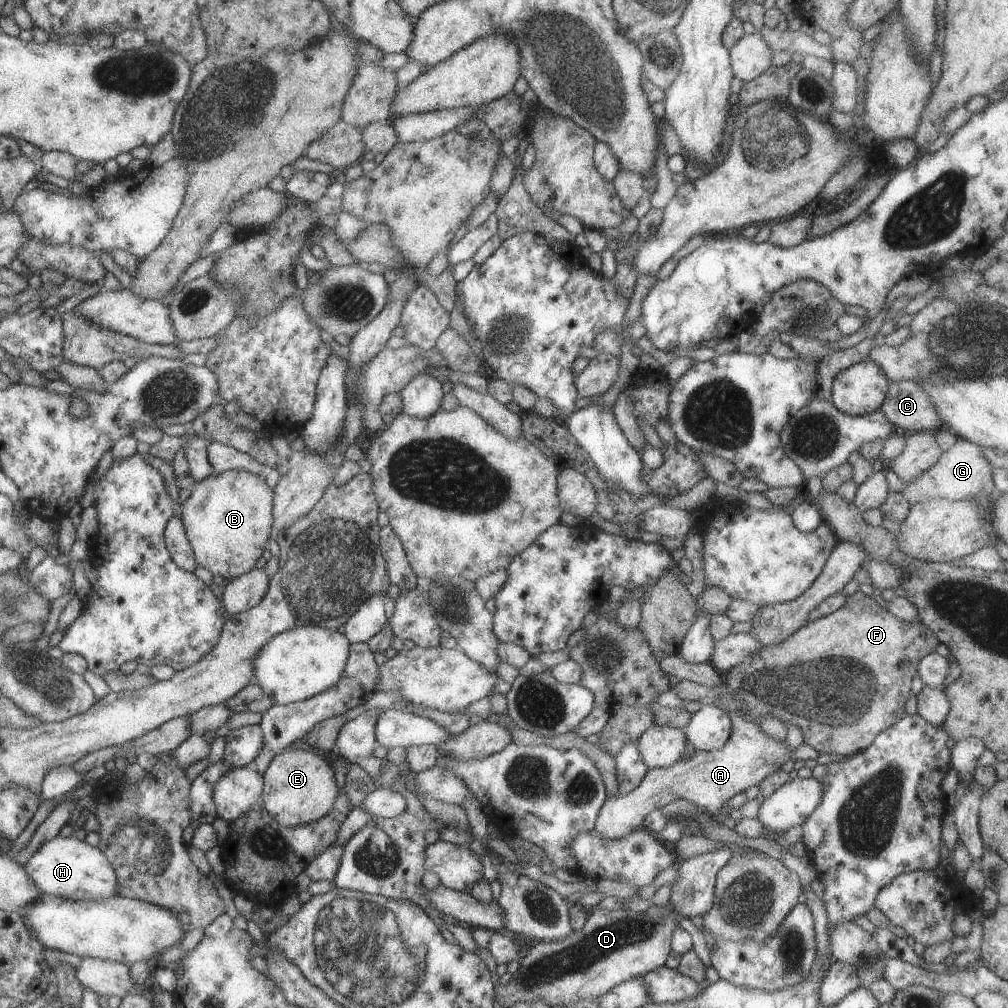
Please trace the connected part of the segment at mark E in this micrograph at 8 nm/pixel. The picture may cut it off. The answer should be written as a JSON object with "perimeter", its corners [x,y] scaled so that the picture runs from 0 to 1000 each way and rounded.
{"perimeter":[[[299,738],[281,744],[267,756],[260,769],[260,801],[279,819],[296,820],[320,812],[337,785],[323,749]]]}

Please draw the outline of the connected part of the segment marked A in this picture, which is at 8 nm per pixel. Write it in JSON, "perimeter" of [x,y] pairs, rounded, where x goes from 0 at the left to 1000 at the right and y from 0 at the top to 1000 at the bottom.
{"perimeter":[[[715,702],[723,708],[725,726],[713,744],[686,746],[684,752],[676,752],[658,762],[645,762],[638,774],[626,786],[618,790],[602,791],[590,813],[589,824],[598,833],[614,833],[636,820],[641,808],[655,803],[669,794],[681,794],[690,801],[701,804],[713,812],[713,804],[721,793],[744,780],[753,778],[773,760],[782,761],[786,743],[773,734],[763,732],[755,722],[745,715],[738,715],[732,708]]]}

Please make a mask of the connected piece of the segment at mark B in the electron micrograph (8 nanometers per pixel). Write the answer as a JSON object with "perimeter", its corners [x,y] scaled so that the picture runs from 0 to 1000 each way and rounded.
{"perimeter":[[[243,466],[211,468],[188,487],[180,500],[178,513],[193,558],[223,575],[251,564],[270,527],[272,487],[265,482],[262,472]]]}

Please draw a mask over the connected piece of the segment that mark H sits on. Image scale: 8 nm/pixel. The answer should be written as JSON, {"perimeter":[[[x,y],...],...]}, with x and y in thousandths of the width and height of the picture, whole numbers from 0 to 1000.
{"perimeter":[[[57,828],[39,837],[39,841],[27,851],[22,860],[40,886],[61,889],[68,893],[102,893],[114,888],[116,881],[114,865],[97,840],[92,840],[72,828],[69,830]]]}

